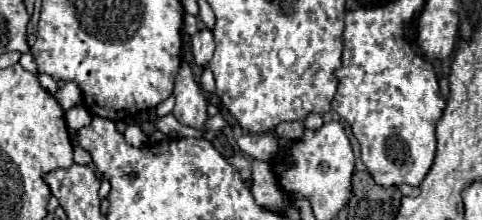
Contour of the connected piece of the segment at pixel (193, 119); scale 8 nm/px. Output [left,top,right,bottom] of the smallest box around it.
[173,62,209,130]

